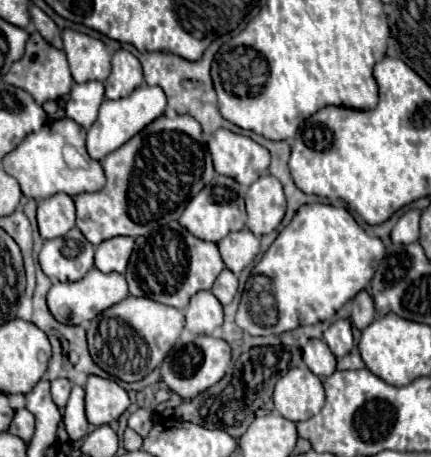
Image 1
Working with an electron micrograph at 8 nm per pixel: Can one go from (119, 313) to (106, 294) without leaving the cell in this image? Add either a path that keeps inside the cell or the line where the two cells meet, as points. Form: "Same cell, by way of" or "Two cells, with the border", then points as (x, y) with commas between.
Two cells, with the border (87, 325), (89, 321), (97, 318), (104, 310), (110, 309), (114, 304), (118, 304), (118, 302), (122, 302), (129, 295)

